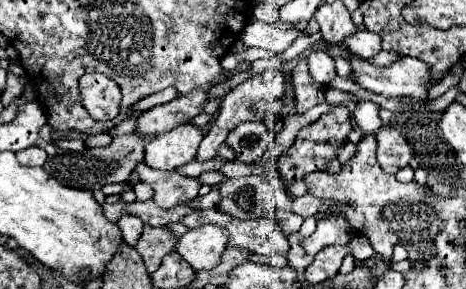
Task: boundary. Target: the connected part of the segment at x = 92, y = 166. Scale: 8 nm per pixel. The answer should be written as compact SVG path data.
M129 132L129 134L113 136L113 142L103 148L89 148L83 152L61 150L61 154L53 156L53 176L57 176L57 180L61 180L61 184L69 184L69 186L75 186L81 190L91 190L91 192L95 192L107 184L127 182L131 178L131 172L135 170L135 166L143 162L145 146L153 138L155 136L151 136L151 134Z

